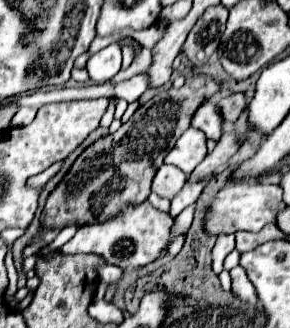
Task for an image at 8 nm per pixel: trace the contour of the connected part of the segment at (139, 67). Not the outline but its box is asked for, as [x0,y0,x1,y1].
[112,48,152,83]

